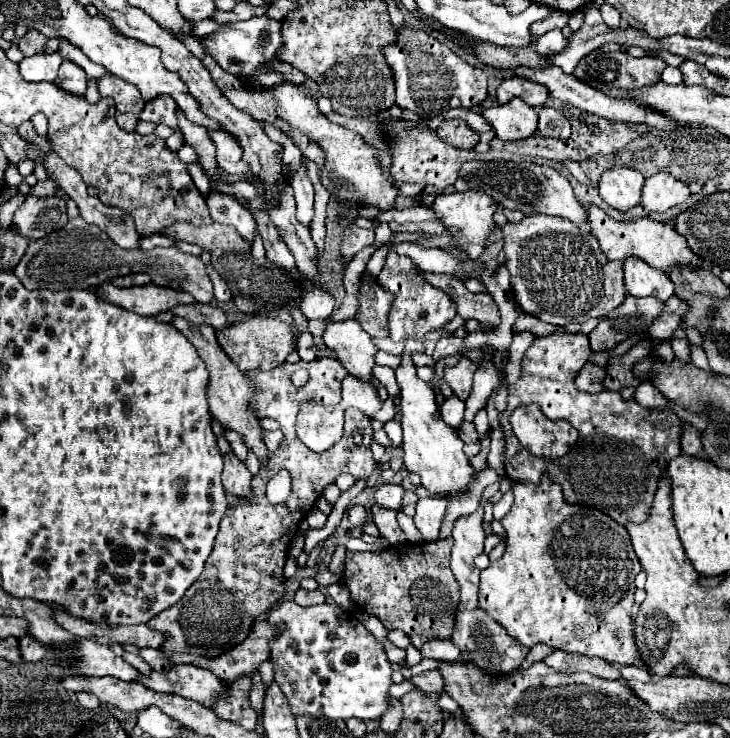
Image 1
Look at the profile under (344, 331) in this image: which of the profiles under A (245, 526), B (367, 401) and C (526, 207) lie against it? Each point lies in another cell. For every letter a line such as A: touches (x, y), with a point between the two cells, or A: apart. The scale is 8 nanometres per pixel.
A: touches (341, 363)
B: touches (358, 379)
C: apart

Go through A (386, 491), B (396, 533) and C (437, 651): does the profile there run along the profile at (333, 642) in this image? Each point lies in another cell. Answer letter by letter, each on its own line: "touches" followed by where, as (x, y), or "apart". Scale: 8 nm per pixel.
A: apart
B: apart
C: apart

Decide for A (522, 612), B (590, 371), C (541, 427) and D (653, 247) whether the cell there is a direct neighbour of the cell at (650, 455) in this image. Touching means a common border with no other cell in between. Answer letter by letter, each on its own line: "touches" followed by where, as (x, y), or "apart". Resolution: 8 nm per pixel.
A: touches (592, 506)
B: touches (585, 391)
C: touches (547, 417)
D: apart

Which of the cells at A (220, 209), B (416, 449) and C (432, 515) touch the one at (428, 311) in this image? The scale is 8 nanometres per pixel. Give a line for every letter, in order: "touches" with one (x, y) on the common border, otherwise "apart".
A: apart
B: touches (412, 338)
C: apart

